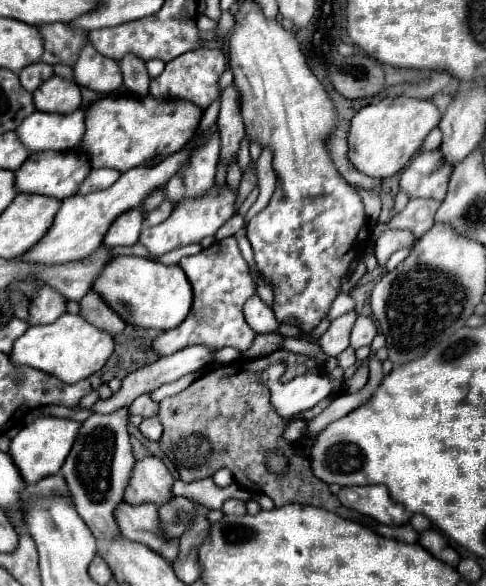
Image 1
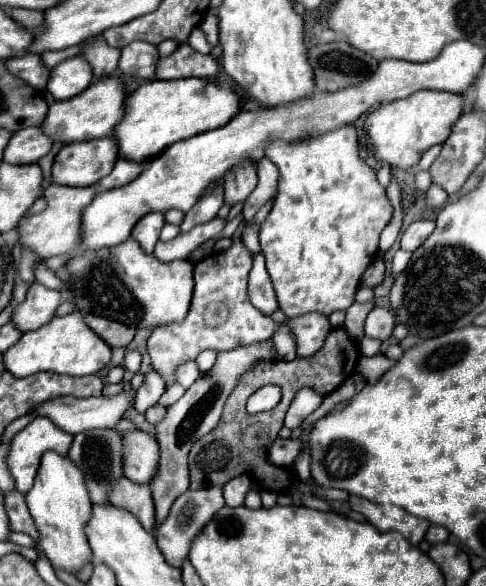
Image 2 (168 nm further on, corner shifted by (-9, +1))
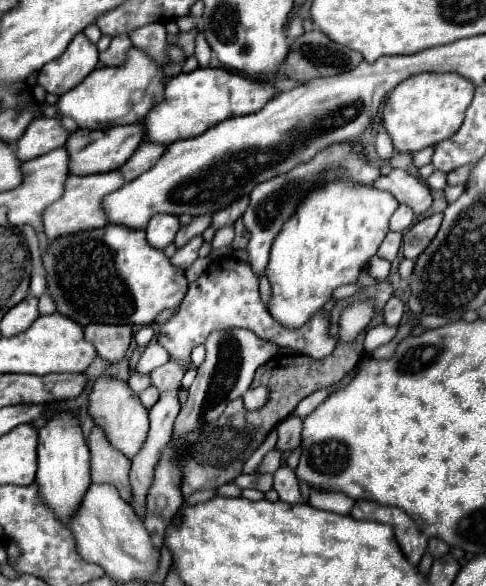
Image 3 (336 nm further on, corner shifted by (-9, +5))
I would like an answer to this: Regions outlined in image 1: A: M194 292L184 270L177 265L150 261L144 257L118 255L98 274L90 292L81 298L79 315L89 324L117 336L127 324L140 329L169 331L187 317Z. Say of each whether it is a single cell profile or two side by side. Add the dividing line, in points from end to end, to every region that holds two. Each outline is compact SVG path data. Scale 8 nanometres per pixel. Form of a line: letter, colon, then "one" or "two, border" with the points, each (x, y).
A: two, border (93, 287), (103, 300), (127, 323)

